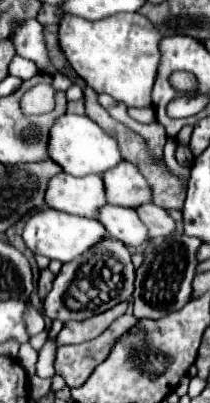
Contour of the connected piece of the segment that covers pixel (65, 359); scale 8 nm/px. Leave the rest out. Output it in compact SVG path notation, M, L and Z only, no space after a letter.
M123 315L99 337L79 343L79 345L61 345L57 349L55 371L67 381L69 387L77 387L89 379L93 369L105 361L111 353L115 341L137 325L137 317Z

